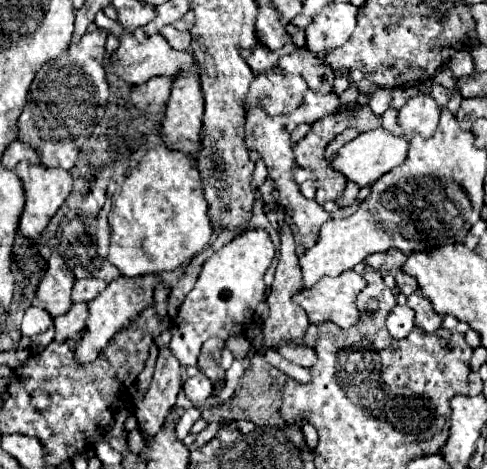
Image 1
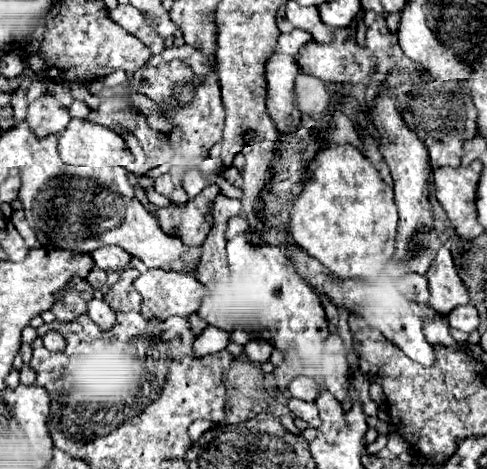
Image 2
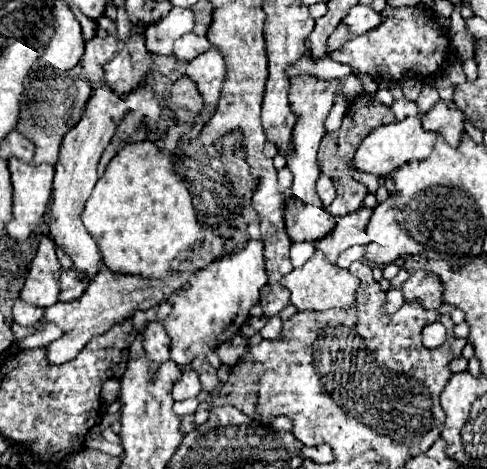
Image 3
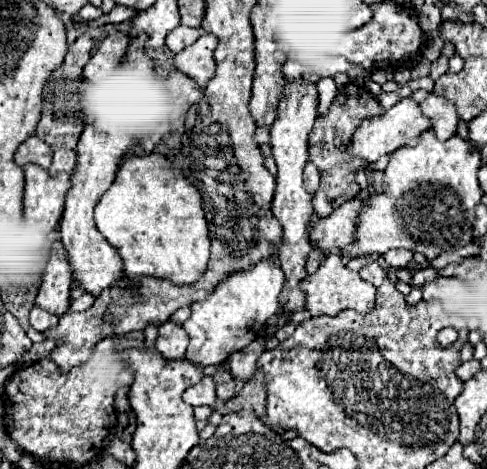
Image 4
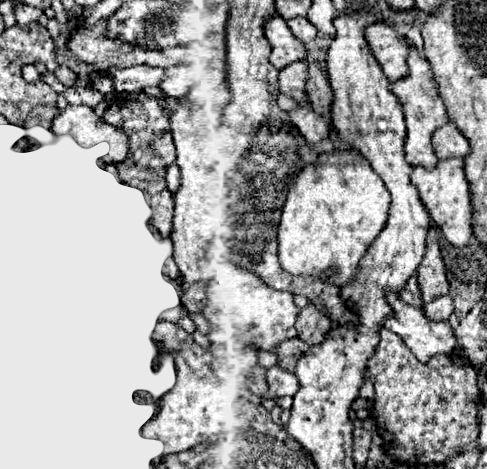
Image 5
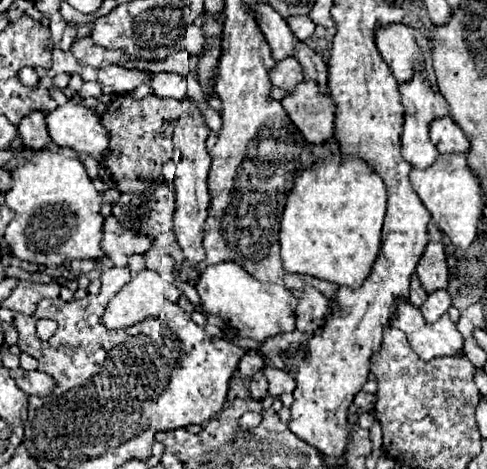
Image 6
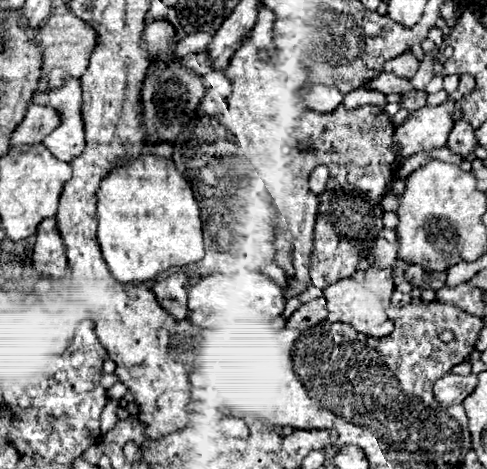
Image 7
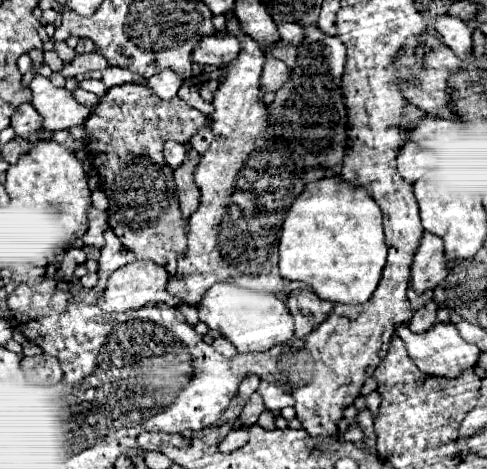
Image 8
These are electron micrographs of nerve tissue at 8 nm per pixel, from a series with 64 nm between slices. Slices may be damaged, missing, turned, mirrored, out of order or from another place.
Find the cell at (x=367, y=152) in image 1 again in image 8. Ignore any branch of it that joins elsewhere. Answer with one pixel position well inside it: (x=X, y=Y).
(x=62, y=112)

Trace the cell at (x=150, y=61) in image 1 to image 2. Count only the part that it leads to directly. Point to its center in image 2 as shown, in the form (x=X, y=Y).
(x=342, y=61)

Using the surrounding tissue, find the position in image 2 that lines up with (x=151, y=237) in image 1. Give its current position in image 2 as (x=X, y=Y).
(x=351, y=235)

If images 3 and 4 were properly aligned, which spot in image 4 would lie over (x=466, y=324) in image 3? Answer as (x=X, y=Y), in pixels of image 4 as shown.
(x=480, y=331)

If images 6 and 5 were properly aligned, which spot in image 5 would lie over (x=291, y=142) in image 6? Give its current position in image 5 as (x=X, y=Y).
(x=291, y=144)

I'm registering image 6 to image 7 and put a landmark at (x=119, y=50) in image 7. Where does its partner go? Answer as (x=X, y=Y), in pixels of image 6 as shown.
(x=361, y=58)

